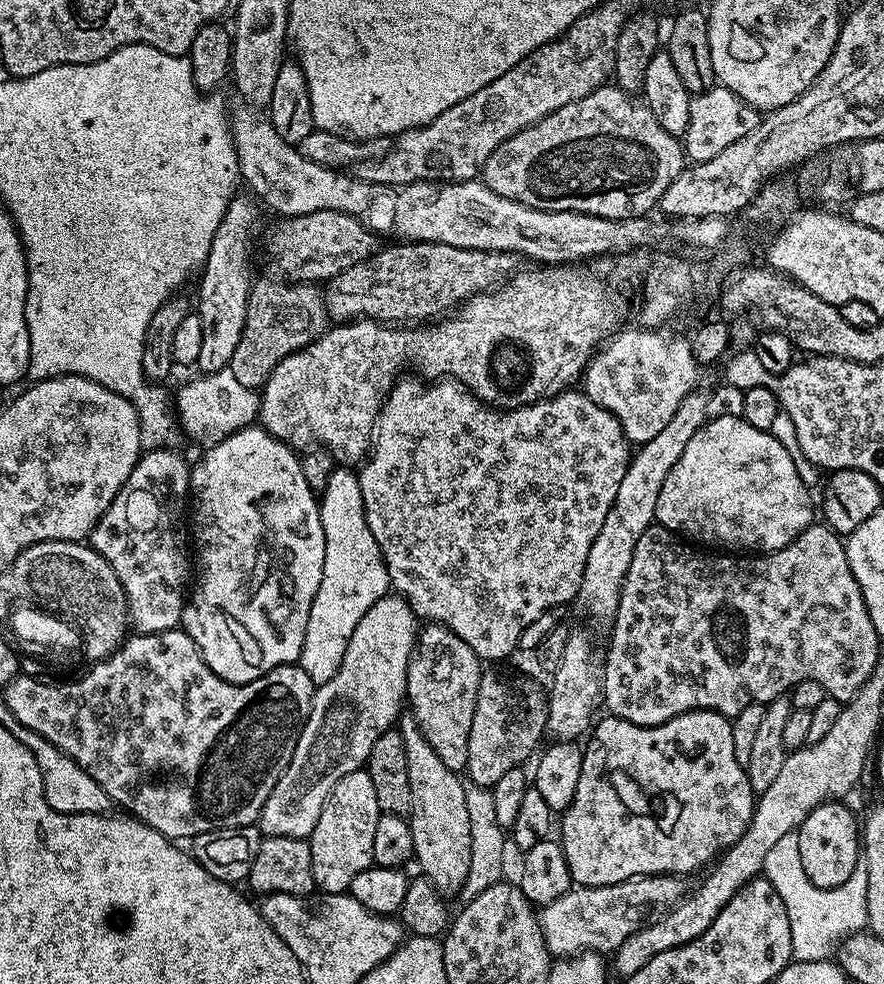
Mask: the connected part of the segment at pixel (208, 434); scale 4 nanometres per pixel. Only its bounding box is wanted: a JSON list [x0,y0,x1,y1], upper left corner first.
[174,368,259,447]

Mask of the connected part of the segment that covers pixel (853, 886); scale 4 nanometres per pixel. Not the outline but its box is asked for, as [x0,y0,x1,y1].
[762,832,868,960]

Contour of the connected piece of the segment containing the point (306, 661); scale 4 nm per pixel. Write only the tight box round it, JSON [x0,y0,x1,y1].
[298,466,390,686]

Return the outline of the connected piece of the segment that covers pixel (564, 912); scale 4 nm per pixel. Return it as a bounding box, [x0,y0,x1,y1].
[539,875,686,958]

